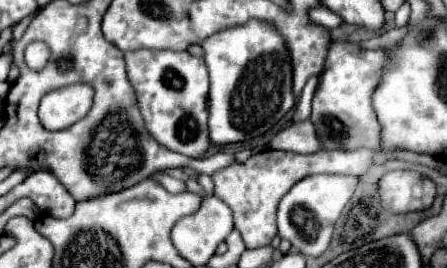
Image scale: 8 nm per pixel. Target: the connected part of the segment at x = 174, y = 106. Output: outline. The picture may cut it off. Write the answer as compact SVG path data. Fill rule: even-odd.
M136 50L126 52L126 66L128 66L128 78L138 94L140 112L144 116L148 132L168 150L196 158L206 152L210 146L208 142L208 68L204 60L194 58L190 54L174 52L174 50Z

